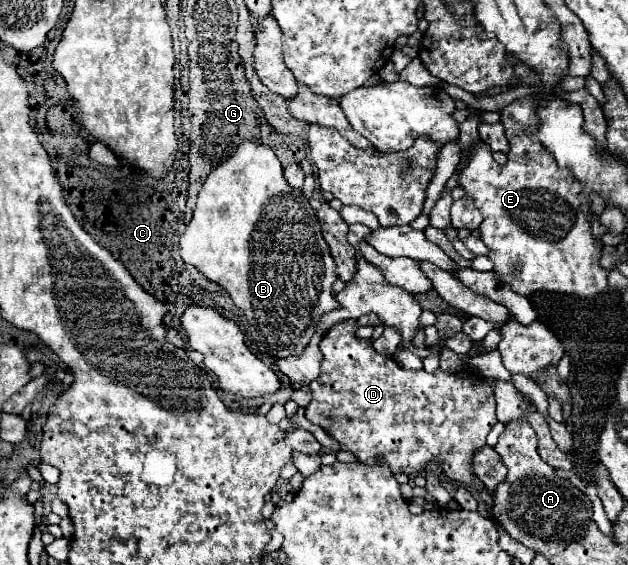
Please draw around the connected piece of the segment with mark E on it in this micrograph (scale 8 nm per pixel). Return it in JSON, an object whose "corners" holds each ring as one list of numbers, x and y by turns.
{"corners":[[516,99,512,101,510,105,506,105,502,109,502,125,506,129,506,137,510,141,510,151,508,151,508,161,506,165,498,165,494,159,492,159,492,151,486,143,470,143,470,119,466,119,464,123,460,123,460,137,458,137,458,145,462,147,462,155,468,155,468,165,458,173,458,185,464,189,466,197,474,199,474,205,476,209,482,213,484,221,480,225,480,239,486,243,486,247,490,249,488,253,488,259,494,263,494,273,498,275,500,283,510,287,512,291,516,291,518,295,532,295,536,291,550,291,550,293,568,293,568,295,576,295,576,297,586,297,586,299,592,299,596,295,602,295,606,289,608,289,608,271,600,267,600,235,606,231,596,217,590,217,590,199,584,199,584,193,580,191,580,183,576,183,576,179,572,179,572,175,568,175,568,171,564,169,558,169,558,165,554,163,552,155,548,155,548,151,532,141,526,133,526,127,536,127,536,113,532,111,532,103,528,103,528,99]]}

